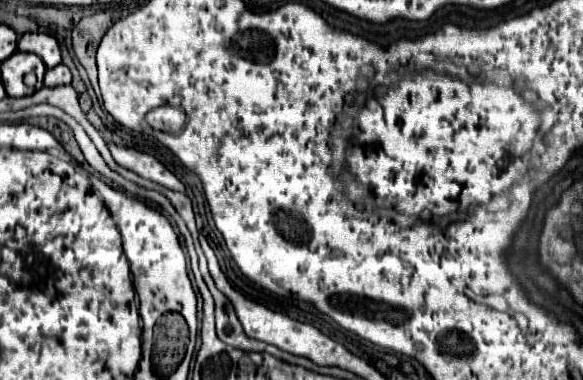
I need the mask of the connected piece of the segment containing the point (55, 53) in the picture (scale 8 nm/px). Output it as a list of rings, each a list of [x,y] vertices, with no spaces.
[[[24,33],[22,39],[18,41],[18,51],[38,55],[48,69],[56,67],[62,61],[58,41],[46,33]]]

